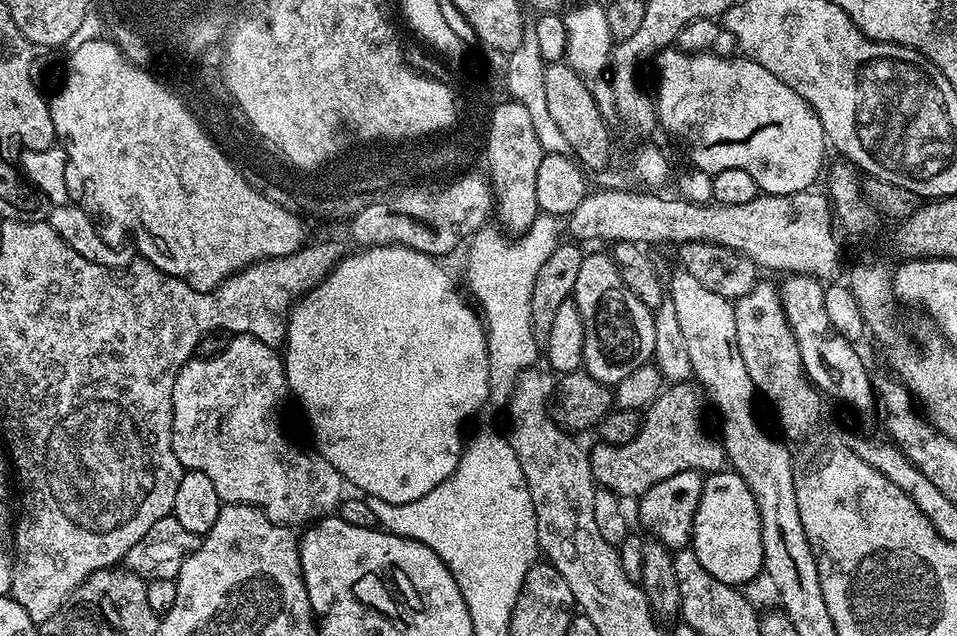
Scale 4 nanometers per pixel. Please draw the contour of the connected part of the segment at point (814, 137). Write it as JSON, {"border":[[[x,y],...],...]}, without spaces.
{"border":[[[673,46],[663,49],[655,57],[654,65],[660,71],[660,89],[654,92],[659,127],[664,127],[688,147],[689,158],[701,172],[715,174],[731,168],[746,170],[761,193],[770,196],[809,191],[826,168],[826,141],[816,111],[790,90],[786,82],[774,78],[766,66],[758,66],[758,62],[747,58],[727,60],[724,56],[712,55],[681,52]]]}

